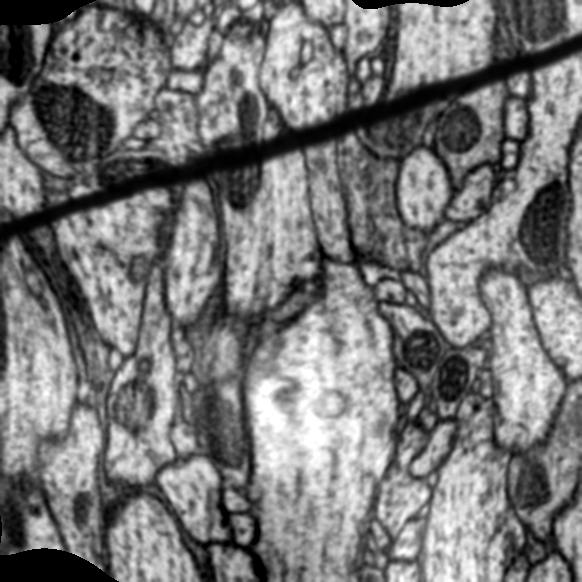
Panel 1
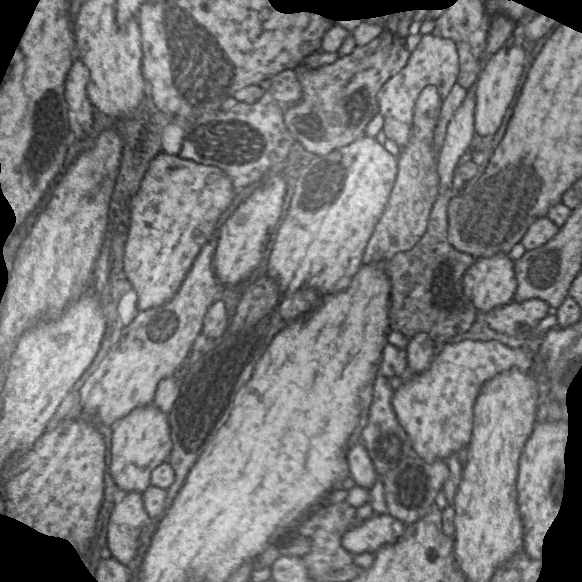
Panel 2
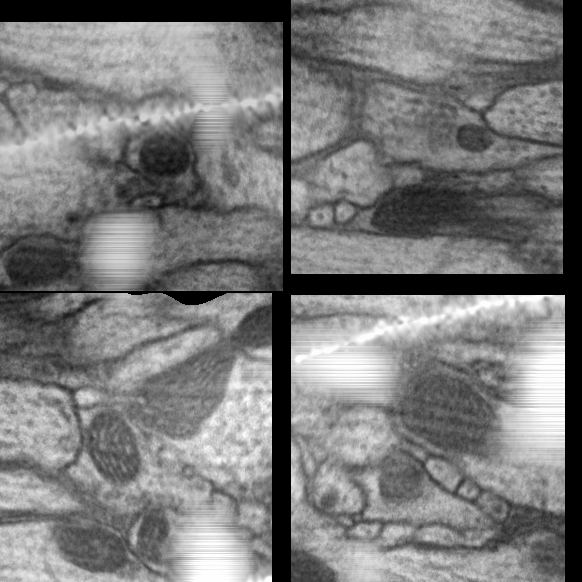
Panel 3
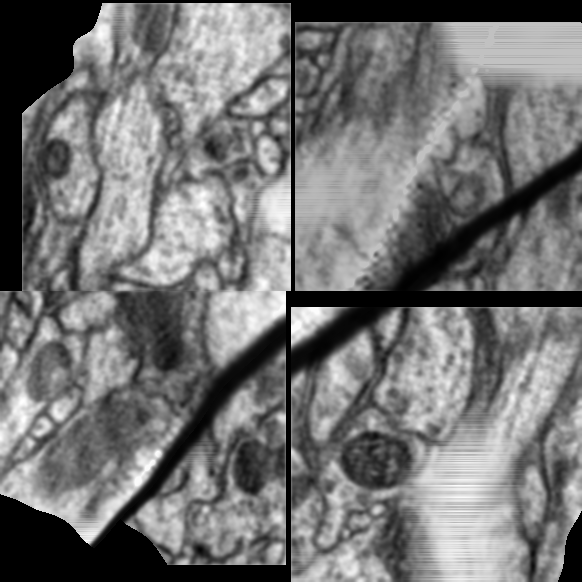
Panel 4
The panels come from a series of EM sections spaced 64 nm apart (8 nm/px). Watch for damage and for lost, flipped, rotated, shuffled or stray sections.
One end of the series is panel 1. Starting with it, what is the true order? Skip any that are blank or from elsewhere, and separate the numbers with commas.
1, 3, 2, 4

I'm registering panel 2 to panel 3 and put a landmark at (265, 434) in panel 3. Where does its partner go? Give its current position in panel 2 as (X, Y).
(265, 11)

